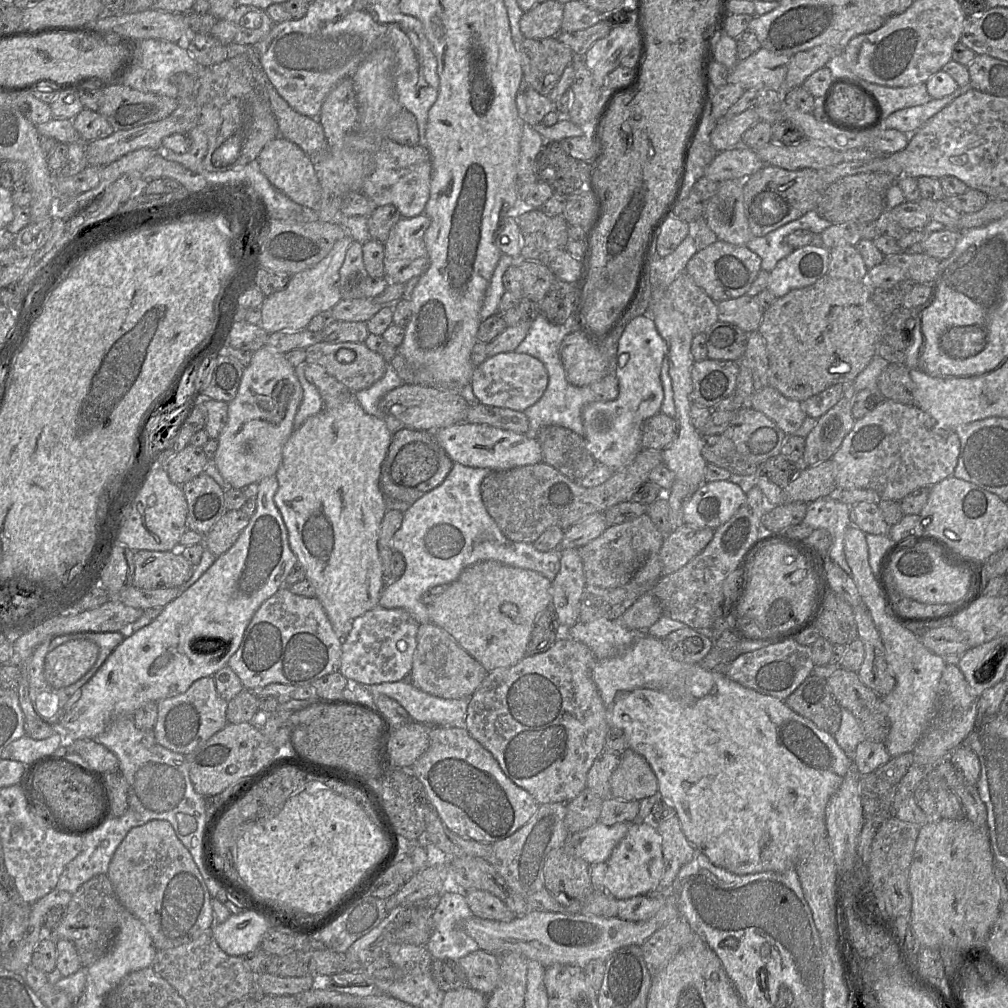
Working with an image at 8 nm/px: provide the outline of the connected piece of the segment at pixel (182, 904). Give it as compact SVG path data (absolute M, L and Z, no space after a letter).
M151 820L132 828L116 849L107 875L119 901L144 924L157 950L188 943L215 924L208 887L167 820Z

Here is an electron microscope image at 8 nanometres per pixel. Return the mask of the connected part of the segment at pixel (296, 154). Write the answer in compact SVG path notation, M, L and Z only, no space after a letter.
M277 136L264 146L257 161L261 172L276 189L304 207L318 208L321 198L320 184L311 158L299 146Z

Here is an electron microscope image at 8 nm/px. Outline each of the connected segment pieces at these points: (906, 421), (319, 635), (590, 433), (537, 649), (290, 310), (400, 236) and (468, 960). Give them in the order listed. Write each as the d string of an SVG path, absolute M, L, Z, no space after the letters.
M885 399L864 417L855 420L852 430L833 455L835 480L839 489L870 489L881 499L901 501L909 493L931 487L953 475L960 453L960 440L955 431L939 426L926 412L914 405Z
M285 585L265 600L254 613L247 626L242 642L230 657L229 666L241 679L244 689L252 691L271 683L293 686L310 686L319 678L338 672L342 658L342 640L334 631L328 616L316 597L293 594Z
M650 314L640 315L630 320L625 326L614 348L614 374L618 379L619 395L612 401L593 401L582 409L582 436L586 447L596 463L608 466L613 471L627 465L642 449L641 426L645 419L654 416L661 410L664 399L661 382L661 367L667 356L668 346L659 334Z
M550 607L536 618L526 648L526 656L547 651L560 637L556 616Z
M349 235L339 239L318 264L290 276L285 289L266 296L260 306L261 319L258 326L269 334L278 331L303 330L307 328L314 316L323 311L332 310L342 299L339 289L340 268L352 241Z
M422 213L415 217L402 217L390 230L384 243L384 266L390 282L406 284L412 278L419 278L430 264L424 235L431 224L430 218Z
M477 950L456 961L462 968L469 988L490 996L500 977L500 962L496 955Z

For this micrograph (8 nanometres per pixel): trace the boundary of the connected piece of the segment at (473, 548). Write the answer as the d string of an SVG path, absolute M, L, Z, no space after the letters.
M454 463L445 480L412 504L404 513L399 530L392 538L392 550L403 555L406 568L403 575L387 584L379 606L401 608L419 624L429 624L426 606L429 591L455 581L461 572L478 562L496 561L504 565L536 571L551 582L560 568L558 549L542 552L533 543L508 539L489 515L482 501L480 484L491 471Z

